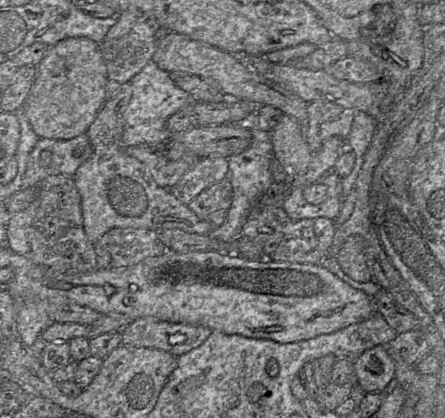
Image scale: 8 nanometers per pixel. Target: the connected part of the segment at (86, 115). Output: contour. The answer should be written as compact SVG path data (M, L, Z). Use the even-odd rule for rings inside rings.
M85 37L64 39L51 46L36 66L36 78L23 105L24 113L40 138L69 140L85 134L106 101L107 69L101 45Z

